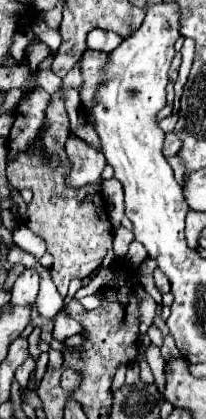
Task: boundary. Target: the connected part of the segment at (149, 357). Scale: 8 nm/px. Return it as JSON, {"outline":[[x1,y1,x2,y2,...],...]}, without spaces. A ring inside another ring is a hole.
{"outline":[[151,344,145,351,145,357,154,375,155,384,157,385,162,395,162,400,164,401,165,398,163,393,166,384,166,380,164,376,165,362,161,356,160,348]]}

